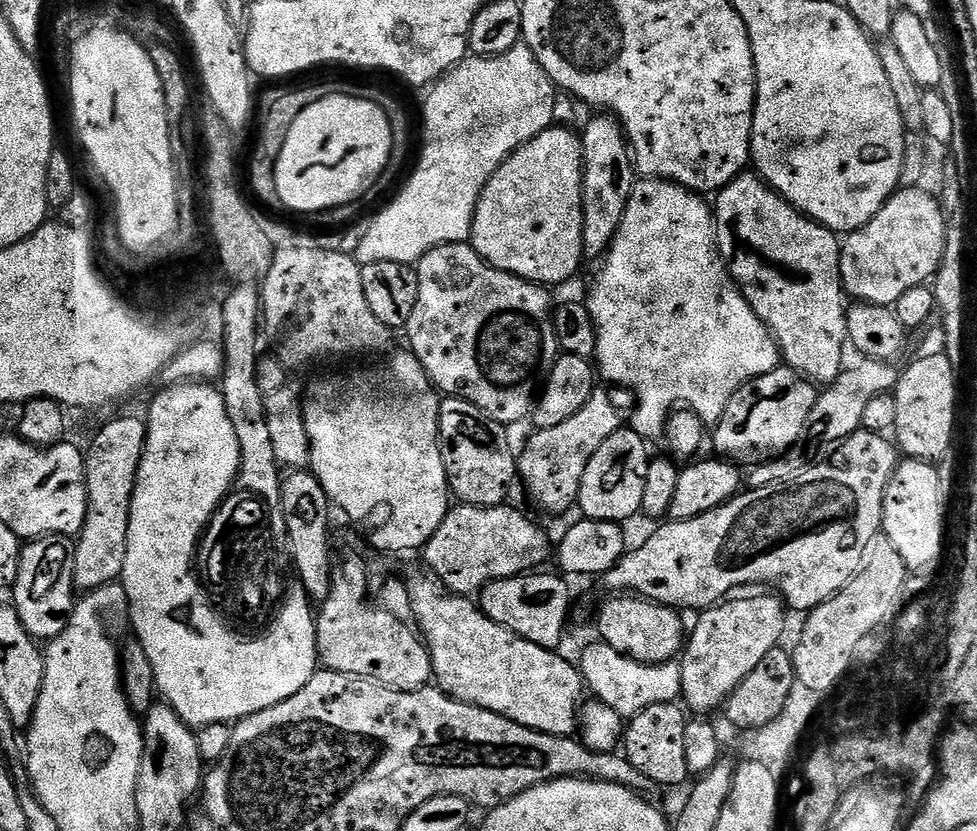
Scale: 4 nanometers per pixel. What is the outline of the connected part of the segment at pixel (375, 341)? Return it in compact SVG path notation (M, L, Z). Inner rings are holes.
M332 246L324 249L314 250L276 250L270 270L265 274L262 285L259 287L260 307L262 309L262 328L272 339L271 351L284 364L288 370L293 368L304 368L307 364L316 364L319 360L336 360L339 356L376 356L379 352L387 353L389 351L388 343L394 336L393 329L387 328L370 310L370 305L366 303L366 294L362 291L362 274L360 273L361 265L358 263L355 255L344 252L335 252Z

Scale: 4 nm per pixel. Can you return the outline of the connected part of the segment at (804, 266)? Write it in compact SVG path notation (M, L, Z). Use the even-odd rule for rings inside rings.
M752 170L736 176L715 193L714 219L716 245L728 265L728 275L750 302L754 314L772 332L783 363L817 386L835 382L846 367L844 348L848 344L848 308L840 277L841 237L781 198Z

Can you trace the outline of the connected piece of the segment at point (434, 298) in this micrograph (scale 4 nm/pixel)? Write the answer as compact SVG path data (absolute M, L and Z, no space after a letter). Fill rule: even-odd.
M468 242L434 246L421 260L416 261L414 267L418 274L418 302L414 302L414 310L410 313L410 322L406 329L407 347L416 355L418 362L422 362L429 380L432 381L432 387L443 393L445 397L456 396L459 400L474 402L474 406L478 406L478 410L482 410L490 418L494 418L505 426L513 426L512 424L518 423L519 420L527 421L534 411L536 380L543 381L547 377L562 352L560 339L556 337L554 299L552 300L551 294L548 293L551 291L547 287L533 284L531 280L524 280L512 272L491 268Z

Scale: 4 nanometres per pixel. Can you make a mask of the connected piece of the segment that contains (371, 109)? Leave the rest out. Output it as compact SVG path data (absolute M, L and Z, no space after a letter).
M339 94L324 96L306 106L294 126L290 126L286 146L282 146L282 154L274 165L274 196L292 212L323 214L332 208L355 204L380 177L391 153L392 127L375 99Z

